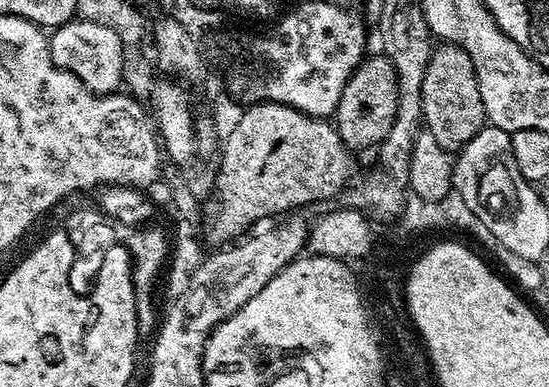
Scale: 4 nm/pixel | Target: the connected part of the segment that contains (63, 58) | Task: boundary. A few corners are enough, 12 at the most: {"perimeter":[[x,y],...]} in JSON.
{"perimeter":[[75,18],[48,39],[54,65],[88,90],[123,87],[127,49],[116,29]]}

